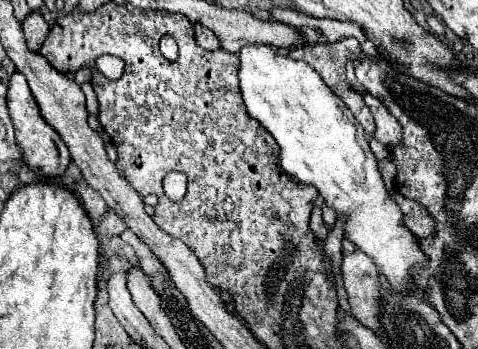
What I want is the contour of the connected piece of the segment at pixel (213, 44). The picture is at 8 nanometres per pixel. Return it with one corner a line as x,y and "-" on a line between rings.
200,24
194,26
194,32
196,32
196,42
206,48
206,50
216,50
220,48
220,40
214,36
214,32
210,28
204,28

